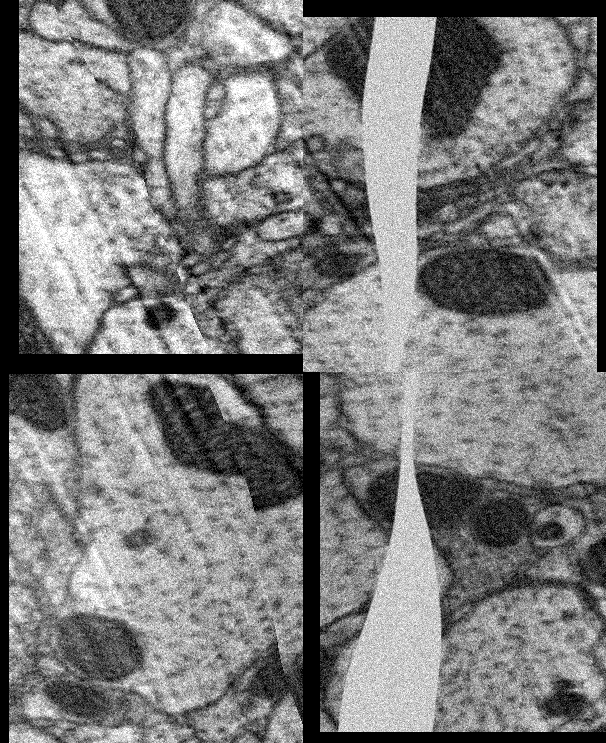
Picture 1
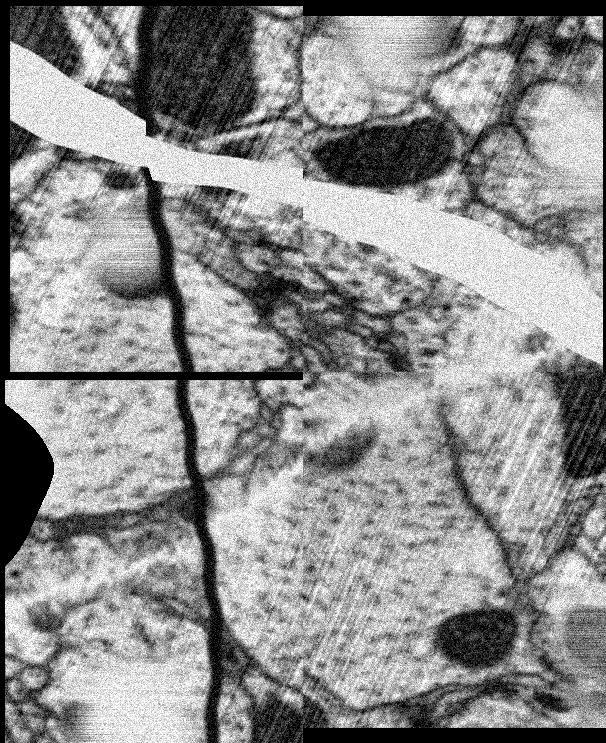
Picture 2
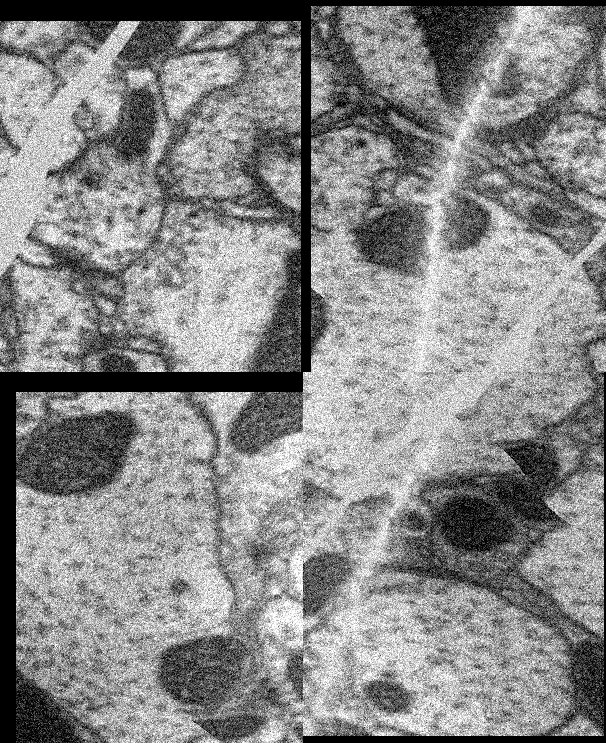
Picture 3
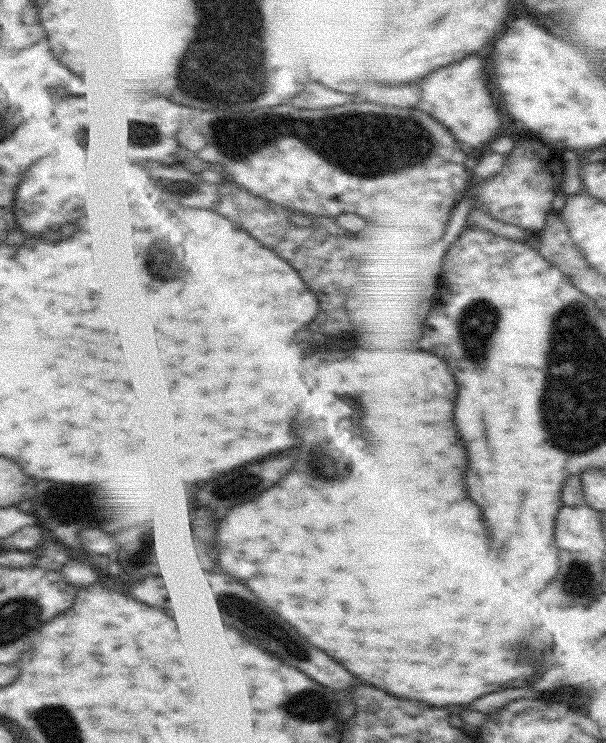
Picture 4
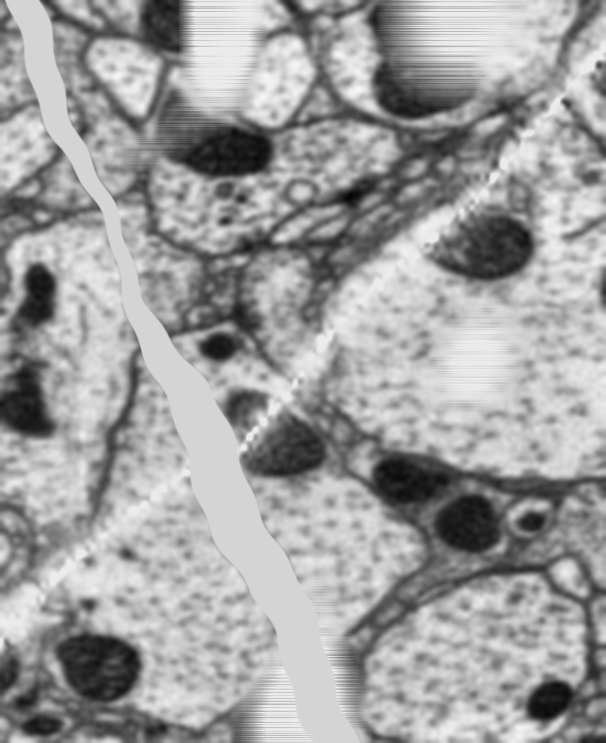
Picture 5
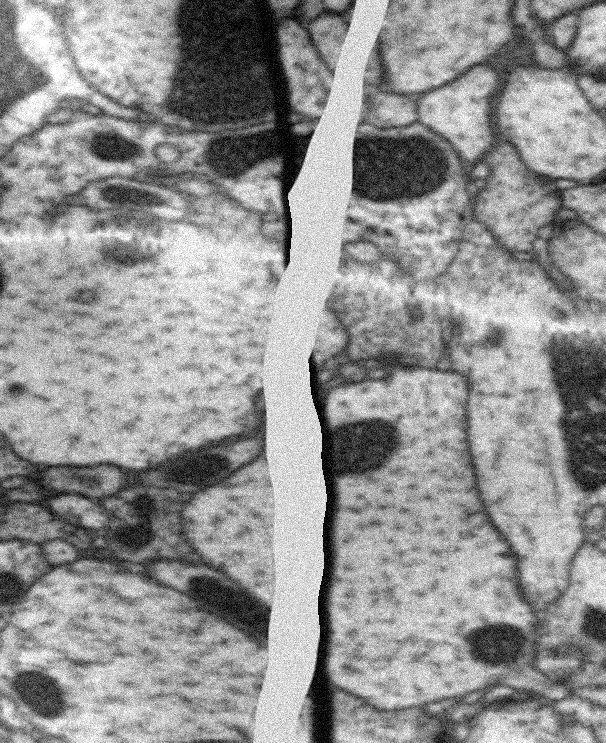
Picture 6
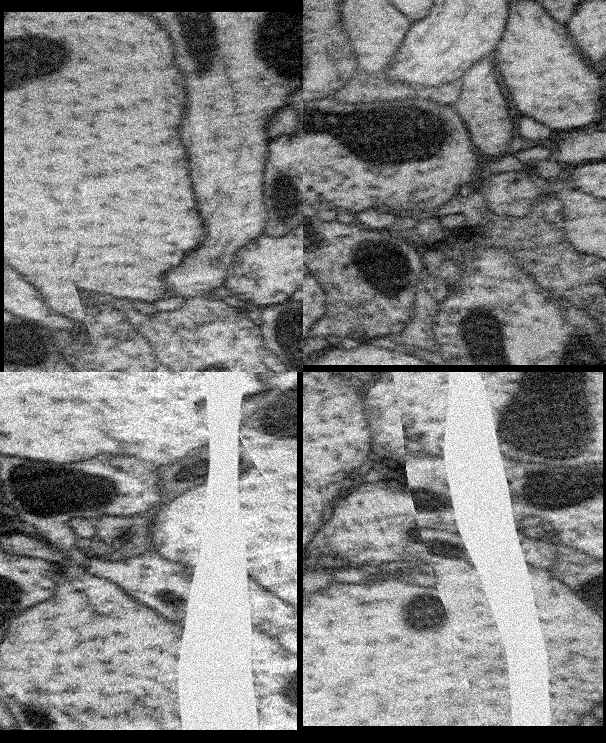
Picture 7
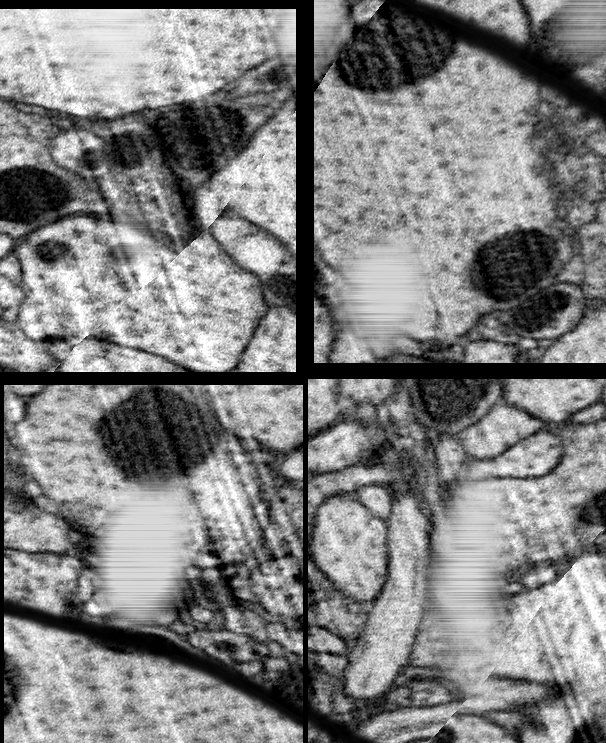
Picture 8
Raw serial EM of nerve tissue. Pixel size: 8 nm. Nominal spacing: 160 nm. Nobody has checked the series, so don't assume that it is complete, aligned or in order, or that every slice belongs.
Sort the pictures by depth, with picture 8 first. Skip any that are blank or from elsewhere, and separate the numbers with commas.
8, 1, 3, 5, 2, 6, 4, 7

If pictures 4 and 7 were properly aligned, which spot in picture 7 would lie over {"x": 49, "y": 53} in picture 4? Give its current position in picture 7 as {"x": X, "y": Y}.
{"x": 362, "y": 444}

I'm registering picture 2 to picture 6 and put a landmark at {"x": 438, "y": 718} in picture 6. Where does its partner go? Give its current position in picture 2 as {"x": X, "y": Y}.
{"x": 415, "y": 707}

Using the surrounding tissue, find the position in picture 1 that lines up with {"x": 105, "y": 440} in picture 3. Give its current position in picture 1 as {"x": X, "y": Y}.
{"x": 190, "y": 413}

